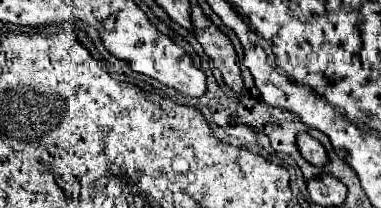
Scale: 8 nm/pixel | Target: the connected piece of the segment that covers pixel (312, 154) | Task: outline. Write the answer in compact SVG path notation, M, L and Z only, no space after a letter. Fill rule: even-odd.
M300 133L296 137L296 145L302 153L302 157L306 157L308 163L316 165L316 167L322 167L328 163L328 155L326 155L326 149L322 147L322 143L318 139L314 139L312 135L308 133Z

